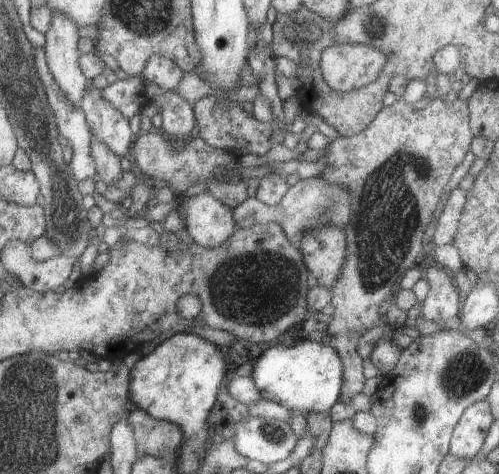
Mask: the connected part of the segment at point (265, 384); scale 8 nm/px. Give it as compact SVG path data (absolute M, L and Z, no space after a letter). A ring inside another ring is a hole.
M307 337L296 345L274 345L259 355L250 377L262 398L275 401L291 411L320 413L339 401L343 387L343 360L336 349Z

